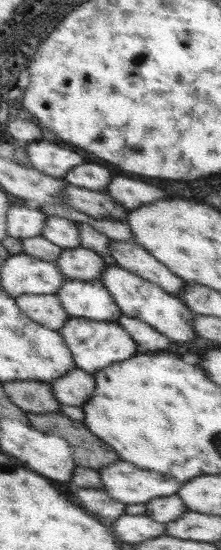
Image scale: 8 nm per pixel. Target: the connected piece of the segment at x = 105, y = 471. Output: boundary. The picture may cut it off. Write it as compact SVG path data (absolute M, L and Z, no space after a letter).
M116 460L96 472L102 482L100 490L122 504L146 504L152 498L176 494L180 488L176 480L136 468L124 460Z

